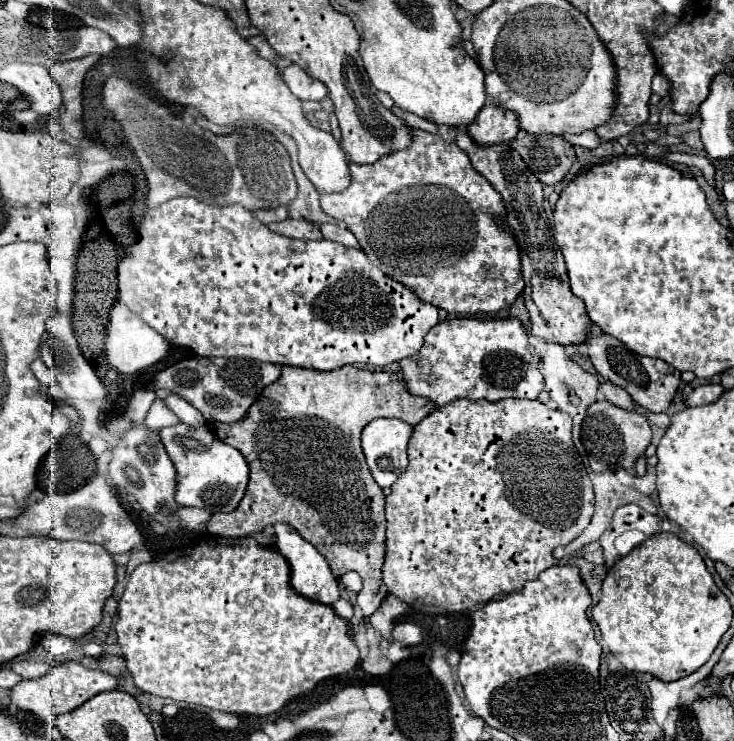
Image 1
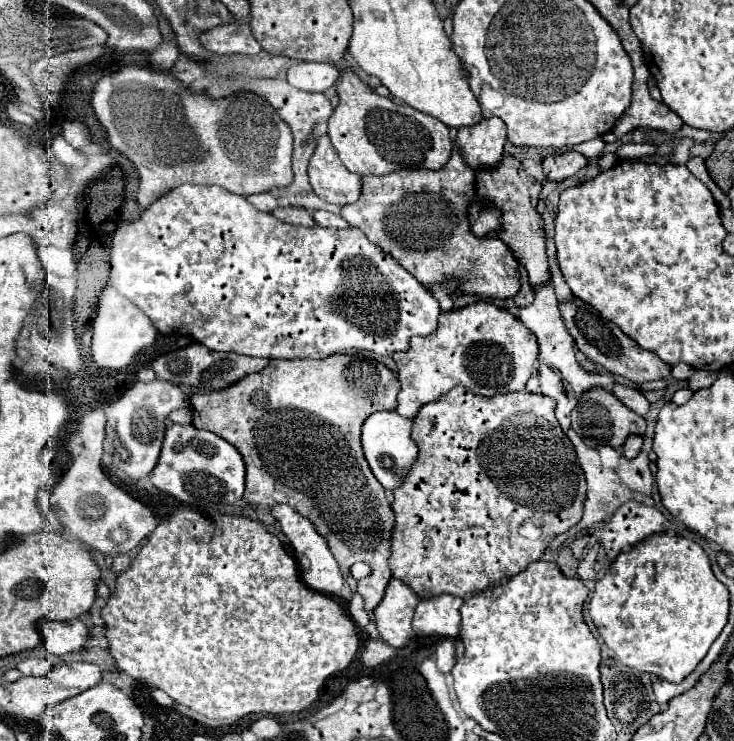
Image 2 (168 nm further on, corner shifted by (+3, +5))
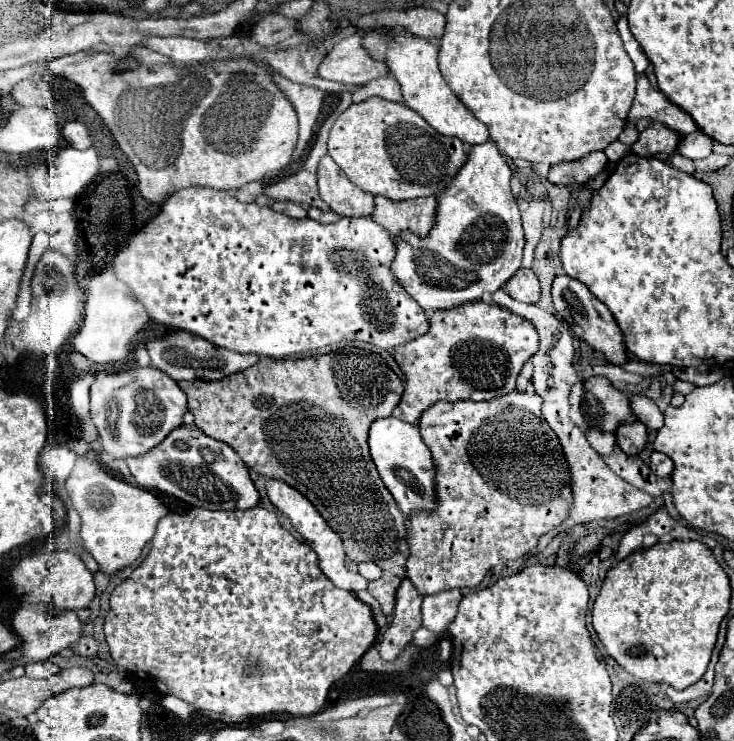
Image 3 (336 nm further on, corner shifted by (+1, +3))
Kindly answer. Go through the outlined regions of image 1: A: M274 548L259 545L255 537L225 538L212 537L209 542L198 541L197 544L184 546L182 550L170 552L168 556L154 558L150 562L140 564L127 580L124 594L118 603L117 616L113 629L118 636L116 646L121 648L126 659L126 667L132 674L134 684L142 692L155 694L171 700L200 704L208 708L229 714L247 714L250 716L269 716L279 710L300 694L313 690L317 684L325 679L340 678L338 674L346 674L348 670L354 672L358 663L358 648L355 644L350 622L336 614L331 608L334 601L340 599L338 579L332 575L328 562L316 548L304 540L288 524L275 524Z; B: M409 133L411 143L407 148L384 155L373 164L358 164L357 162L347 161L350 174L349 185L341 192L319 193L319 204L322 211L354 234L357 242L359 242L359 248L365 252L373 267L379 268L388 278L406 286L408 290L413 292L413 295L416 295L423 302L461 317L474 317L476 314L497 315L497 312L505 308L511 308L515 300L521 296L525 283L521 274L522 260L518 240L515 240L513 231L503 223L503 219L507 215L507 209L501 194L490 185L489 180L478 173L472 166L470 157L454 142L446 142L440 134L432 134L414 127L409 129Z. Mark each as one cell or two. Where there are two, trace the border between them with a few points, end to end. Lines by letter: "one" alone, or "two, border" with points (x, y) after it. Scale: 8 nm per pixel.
A: two, border (274, 547), (288, 564), (290, 586), (308, 599), (330, 605)
B: one

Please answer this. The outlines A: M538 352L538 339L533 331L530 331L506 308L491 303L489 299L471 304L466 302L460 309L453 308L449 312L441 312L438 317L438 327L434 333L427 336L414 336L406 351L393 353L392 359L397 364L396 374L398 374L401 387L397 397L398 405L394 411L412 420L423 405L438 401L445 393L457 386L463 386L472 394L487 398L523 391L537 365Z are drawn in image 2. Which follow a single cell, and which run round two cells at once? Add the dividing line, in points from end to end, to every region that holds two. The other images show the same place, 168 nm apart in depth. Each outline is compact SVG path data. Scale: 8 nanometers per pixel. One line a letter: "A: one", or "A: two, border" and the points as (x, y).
A: one

